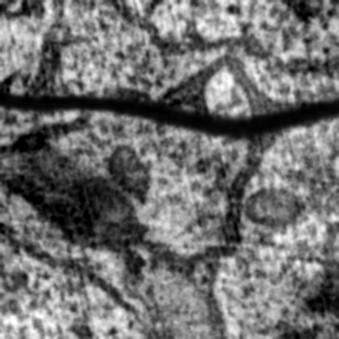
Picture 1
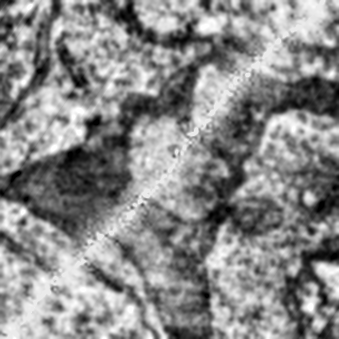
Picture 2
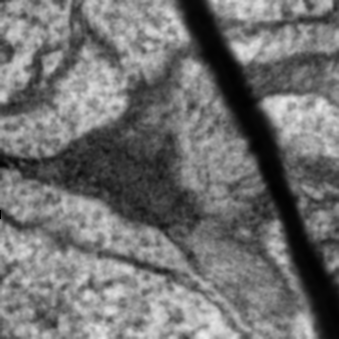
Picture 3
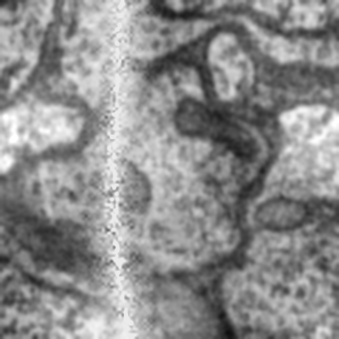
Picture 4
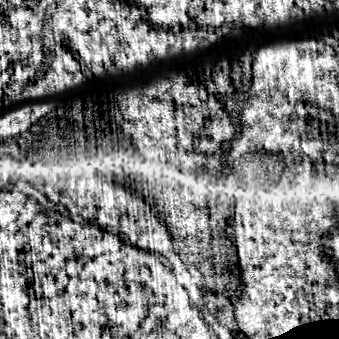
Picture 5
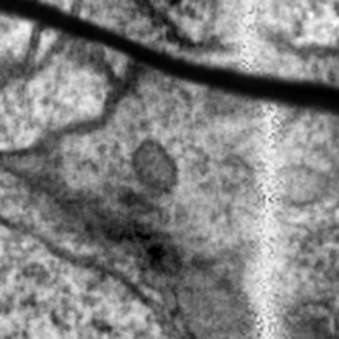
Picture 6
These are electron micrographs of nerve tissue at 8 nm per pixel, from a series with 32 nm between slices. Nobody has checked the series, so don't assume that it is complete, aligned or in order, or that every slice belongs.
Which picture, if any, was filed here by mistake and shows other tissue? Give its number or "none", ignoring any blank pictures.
none

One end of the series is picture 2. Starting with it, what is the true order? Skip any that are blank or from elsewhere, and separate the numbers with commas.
2, 5, 3, 1, 6, 4

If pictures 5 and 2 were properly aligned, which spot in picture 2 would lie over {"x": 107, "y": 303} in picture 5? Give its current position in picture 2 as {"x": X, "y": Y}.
{"x": 74, "y": 334}

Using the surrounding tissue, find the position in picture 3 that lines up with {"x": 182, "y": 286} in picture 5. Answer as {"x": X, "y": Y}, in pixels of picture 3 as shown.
{"x": 213, "y": 301}

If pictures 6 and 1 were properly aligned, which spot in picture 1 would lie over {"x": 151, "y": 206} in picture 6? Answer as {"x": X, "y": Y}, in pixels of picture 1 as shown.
{"x": 127, "y": 215}

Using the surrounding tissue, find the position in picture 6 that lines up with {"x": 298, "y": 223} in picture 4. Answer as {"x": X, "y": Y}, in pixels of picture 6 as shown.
{"x": 317, "y": 199}

